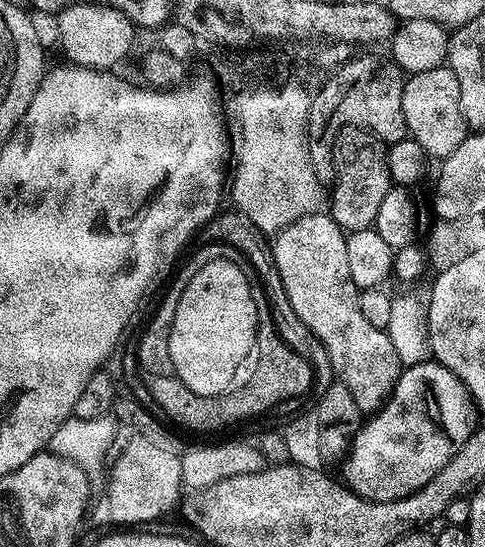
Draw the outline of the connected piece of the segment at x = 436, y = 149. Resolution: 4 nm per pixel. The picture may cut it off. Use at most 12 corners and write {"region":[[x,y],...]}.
{"region":[[449,66],[410,73],[401,110],[428,157],[469,134]]}

